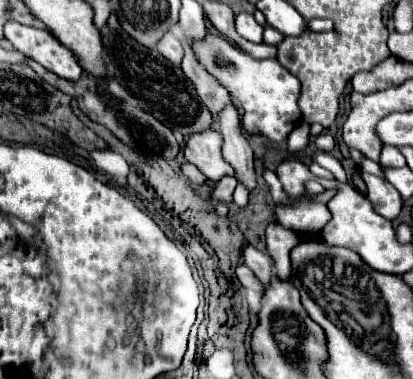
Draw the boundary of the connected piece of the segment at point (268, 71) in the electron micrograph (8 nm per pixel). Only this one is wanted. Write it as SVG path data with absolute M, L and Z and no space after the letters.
M207 34L203 42L193 44L199 62L213 74L221 86L233 94L243 108L243 130L249 134L263 134L273 142L285 142L287 134L301 122L301 112L297 106L301 82L289 74L275 58L255 60L241 50L237 50L229 40L219 34Z

